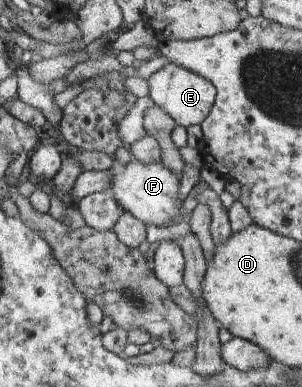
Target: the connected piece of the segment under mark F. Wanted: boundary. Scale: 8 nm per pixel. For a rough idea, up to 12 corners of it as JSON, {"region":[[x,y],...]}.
{"region":[[115,160],[109,190],[149,226],[181,216],[181,180],[162,162]]}

